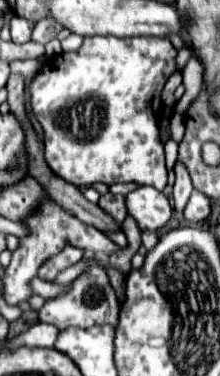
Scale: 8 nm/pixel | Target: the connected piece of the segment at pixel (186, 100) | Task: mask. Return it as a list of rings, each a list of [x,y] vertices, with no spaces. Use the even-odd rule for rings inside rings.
[[[193,54],[189,58],[189,62],[183,68],[183,86],[185,86],[185,94],[181,96],[181,100],[177,100],[175,104],[175,112],[177,114],[185,114],[187,108],[197,100],[199,92],[201,92],[201,84],[203,84],[203,70],[201,70],[201,62],[197,60],[197,56]]]

